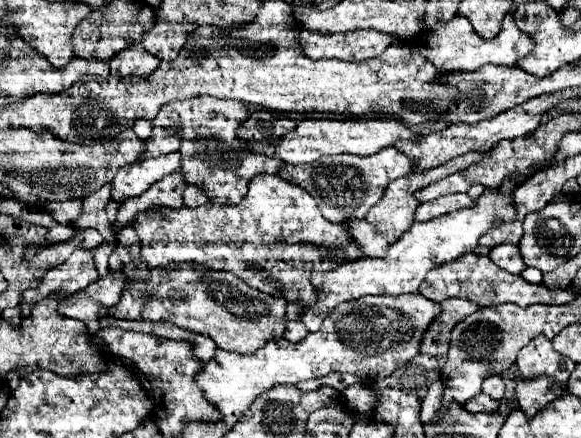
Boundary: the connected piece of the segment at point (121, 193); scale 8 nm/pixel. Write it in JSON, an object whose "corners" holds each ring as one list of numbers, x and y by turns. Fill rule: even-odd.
{"corners":[[173,151,159,157,139,159,139,163,133,163,131,167,123,167,113,183,111,183,111,201,121,203,127,197,141,195,151,187,151,183,159,181,161,177,169,173,181,171,181,153]]}

